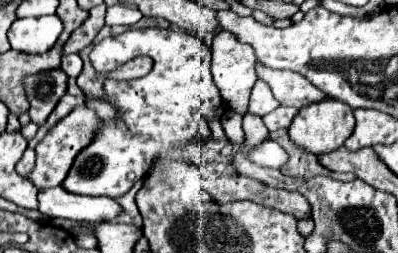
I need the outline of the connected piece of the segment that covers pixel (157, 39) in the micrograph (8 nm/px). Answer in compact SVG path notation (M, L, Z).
M160 28L126 30L96 44L90 52L90 62L98 74L108 74L136 56L150 56L154 60L152 70L140 80L120 82L108 78L104 82L106 98L118 116L112 122L102 122L94 142L76 156L72 170L62 182L64 190L84 196L124 196L142 180L156 156L168 152L174 142L194 140L200 116L210 120L226 112L224 100L212 80L210 48L200 38Z

